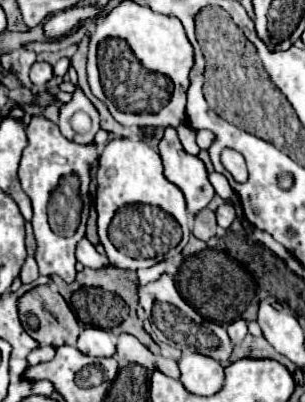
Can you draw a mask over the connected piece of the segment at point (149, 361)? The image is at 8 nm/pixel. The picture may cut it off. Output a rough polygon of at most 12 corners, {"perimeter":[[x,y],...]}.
{"perimeter":[[117,337],[119,367],[139,363],[149,371],[161,369],[179,377],[179,369],[153,355],[137,337]]}

